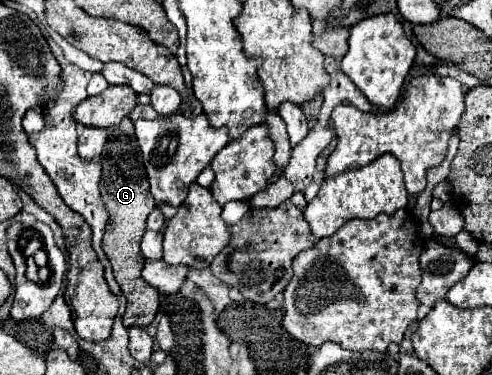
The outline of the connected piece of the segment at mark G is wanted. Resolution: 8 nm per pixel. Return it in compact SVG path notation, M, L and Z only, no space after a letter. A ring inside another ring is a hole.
M124 118L118 126L108 128L108 142L102 150L102 180L100 180L100 194L104 200L104 206L110 214L106 234L102 240L102 250L106 252L114 278L122 288L122 294L126 296L126 312L122 316L122 322L126 328L138 326L146 328L160 306L160 292L150 286L142 278L142 266L146 258L140 252L140 238L146 230L146 218L154 210L154 198L150 194L150 184L144 174L142 164L142 152L134 136L134 124L130 118Z

